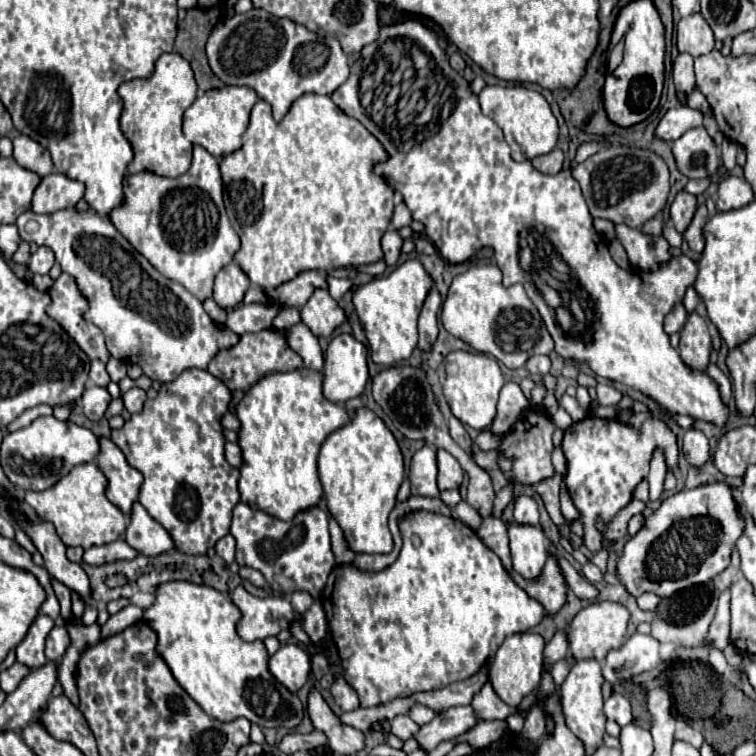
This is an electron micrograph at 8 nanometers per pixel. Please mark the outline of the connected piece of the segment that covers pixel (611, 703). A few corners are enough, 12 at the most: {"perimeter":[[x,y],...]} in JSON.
{"perimeter":[[618,693],[604,701],[604,715],[618,725],[632,723],[630,701]]}

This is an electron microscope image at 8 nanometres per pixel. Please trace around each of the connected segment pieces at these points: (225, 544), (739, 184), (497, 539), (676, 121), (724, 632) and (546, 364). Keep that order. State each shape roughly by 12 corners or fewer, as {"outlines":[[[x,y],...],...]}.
{"outlines":[[[226,535],[216,543],[216,553],[230,565],[234,539]],[[726,177],[718,187],[720,211],[754,201],[754,191],[740,177]],[[486,517],[478,537],[512,571],[508,531],[500,517]],[[680,105],[666,111],[654,135],[674,141],[702,125],[702,113]],[[730,591],[718,599],[718,611],[706,641],[716,649],[730,643]],[[532,355],[526,369],[546,375],[550,371],[548,355]]]}

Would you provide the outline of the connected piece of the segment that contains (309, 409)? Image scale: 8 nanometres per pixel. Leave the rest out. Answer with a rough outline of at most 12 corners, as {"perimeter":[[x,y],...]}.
{"perimeter":[[322,371],[238,403],[242,503],[288,521],[324,495],[320,445],[350,421]]}

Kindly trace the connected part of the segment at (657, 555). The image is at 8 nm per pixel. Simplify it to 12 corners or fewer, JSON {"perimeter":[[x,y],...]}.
{"perimeter":[[726,483],[678,491],[618,577],[666,599],[724,571],[744,517]]}

